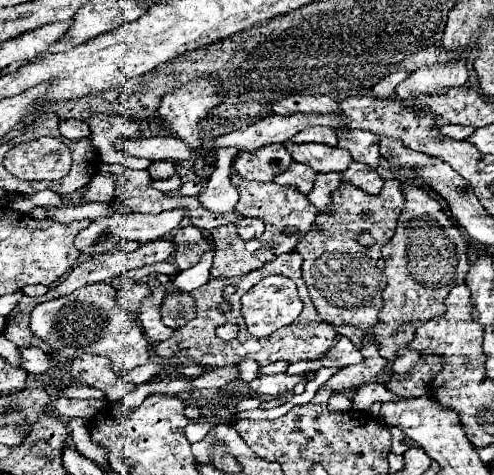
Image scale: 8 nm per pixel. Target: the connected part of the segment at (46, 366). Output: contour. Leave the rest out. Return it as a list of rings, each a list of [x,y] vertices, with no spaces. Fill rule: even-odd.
[[[37,347],[23,349],[21,351],[21,363],[23,363],[23,369],[31,375],[45,375],[51,369],[49,357]]]

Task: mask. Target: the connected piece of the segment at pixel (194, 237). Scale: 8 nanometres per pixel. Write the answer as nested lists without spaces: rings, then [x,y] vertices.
[[[193,225],[179,227],[175,231],[175,235],[171,237],[171,241],[175,243],[173,259],[175,259],[175,263],[177,263],[177,267],[181,271],[193,267],[201,259],[201,255],[205,253],[205,249],[207,249],[207,245],[203,241],[203,233]]]

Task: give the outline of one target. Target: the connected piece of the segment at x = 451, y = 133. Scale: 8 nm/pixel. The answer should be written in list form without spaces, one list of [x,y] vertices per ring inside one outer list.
[[[443,125],[441,129],[441,135],[447,137],[447,139],[453,139],[453,141],[463,141],[465,137],[469,137],[475,129],[465,129],[465,127],[457,127],[457,125]]]

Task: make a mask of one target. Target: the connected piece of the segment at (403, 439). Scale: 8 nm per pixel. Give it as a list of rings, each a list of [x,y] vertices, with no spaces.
[[[388,426],[388,428],[392,437],[391,452],[403,455],[410,447],[408,438],[400,429],[392,426]]]

